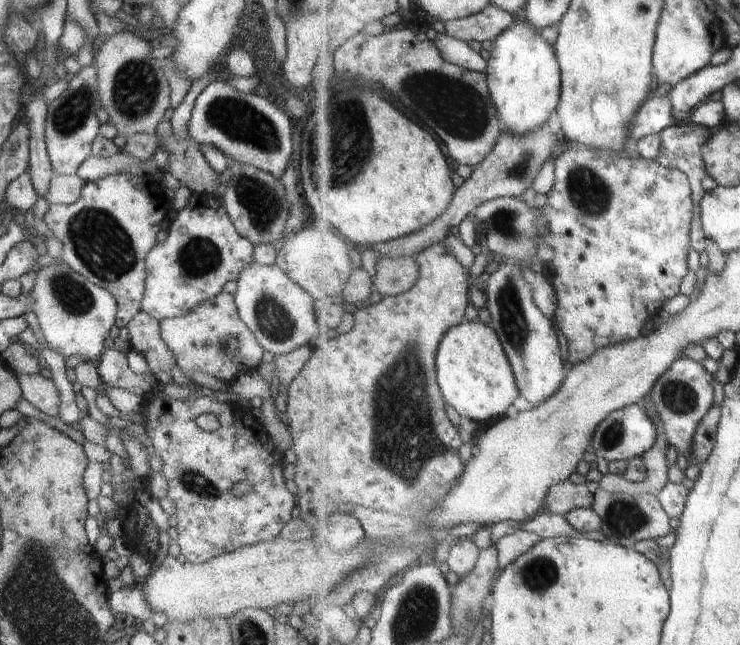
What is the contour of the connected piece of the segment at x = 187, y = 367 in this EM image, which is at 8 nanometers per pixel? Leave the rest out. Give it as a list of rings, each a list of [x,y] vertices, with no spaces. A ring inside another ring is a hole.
[[[237,280],[227,282],[215,299],[196,307],[186,316],[159,320],[161,337],[165,345],[173,354],[182,374],[191,381],[194,372],[206,372],[230,385],[240,373],[256,370],[261,362],[264,350],[238,314],[234,298],[236,291]],[[226,337],[234,337],[237,340],[235,355],[230,355],[223,349]]]

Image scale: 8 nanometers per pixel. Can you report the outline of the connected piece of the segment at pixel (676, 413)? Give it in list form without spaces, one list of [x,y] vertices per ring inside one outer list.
[[[680,357],[676,362],[671,364],[670,370],[666,371],[666,374],[660,378],[656,383],[654,390],[651,392],[651,398],[655,405],[659,408],[664,427],[667,428],[671,445],[674,445],[680,452],[686,456],[686,458],[693,457],[693,442],[695,439],[696,431],[703,422],[703,418],[707,416],[711,408],[714,407],[714,398],[716,398],[716,386],[717,376],[712,374],[705,366],[704,363],[700,364],[695,360],[688,357]]]

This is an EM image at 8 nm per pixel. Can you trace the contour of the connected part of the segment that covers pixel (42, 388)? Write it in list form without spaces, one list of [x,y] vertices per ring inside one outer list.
[[[19,374],[16,376],[23,392],[23,397],[40,412],[48,416],[59,416],[60,397],[55,384],[42,375]]]

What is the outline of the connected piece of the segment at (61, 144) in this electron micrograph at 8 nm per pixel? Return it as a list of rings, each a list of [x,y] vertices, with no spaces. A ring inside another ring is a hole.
[[[94,62],[68,79],[68,87],[58,98],[47,104],[45,143],[56,175],[76,175],[80,165],[91,156],[91,146],[98,136],[101,123],[96,113],[103,110]]]

